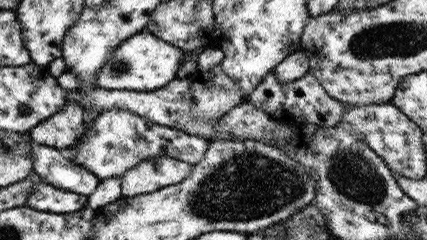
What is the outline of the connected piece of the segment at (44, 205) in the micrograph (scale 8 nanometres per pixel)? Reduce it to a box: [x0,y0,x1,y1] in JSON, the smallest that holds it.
[25,182,88,213]

